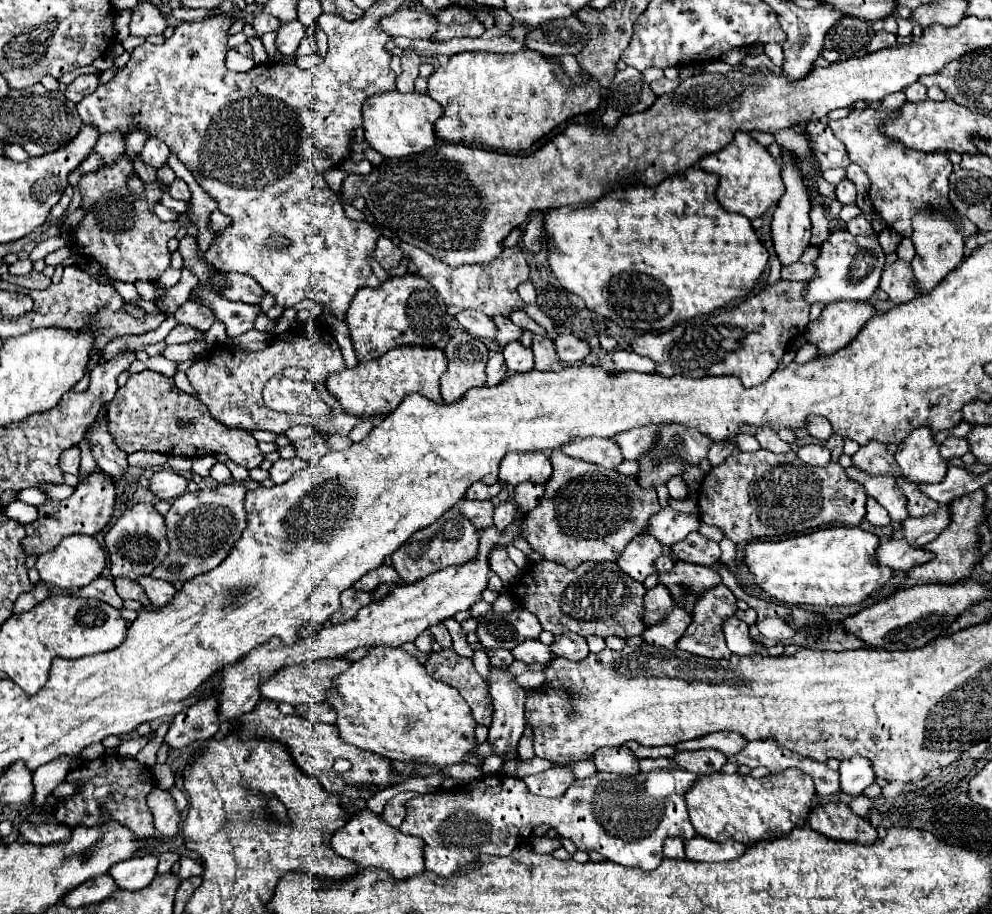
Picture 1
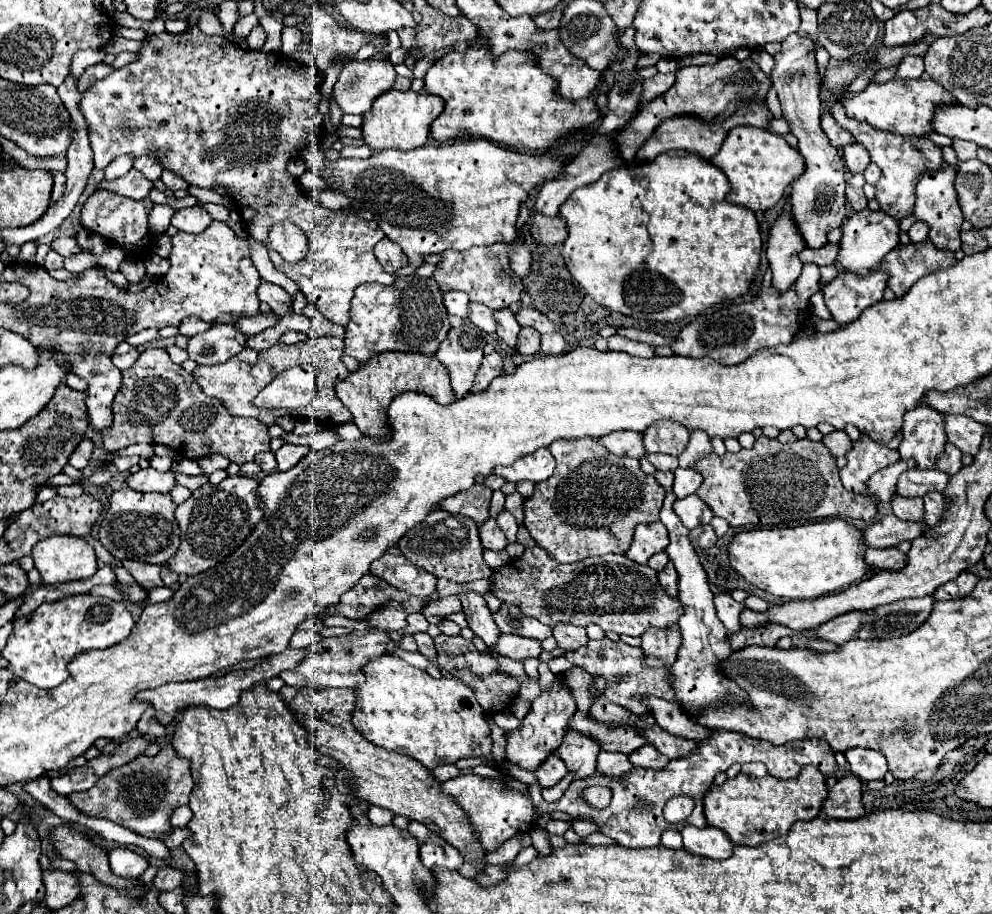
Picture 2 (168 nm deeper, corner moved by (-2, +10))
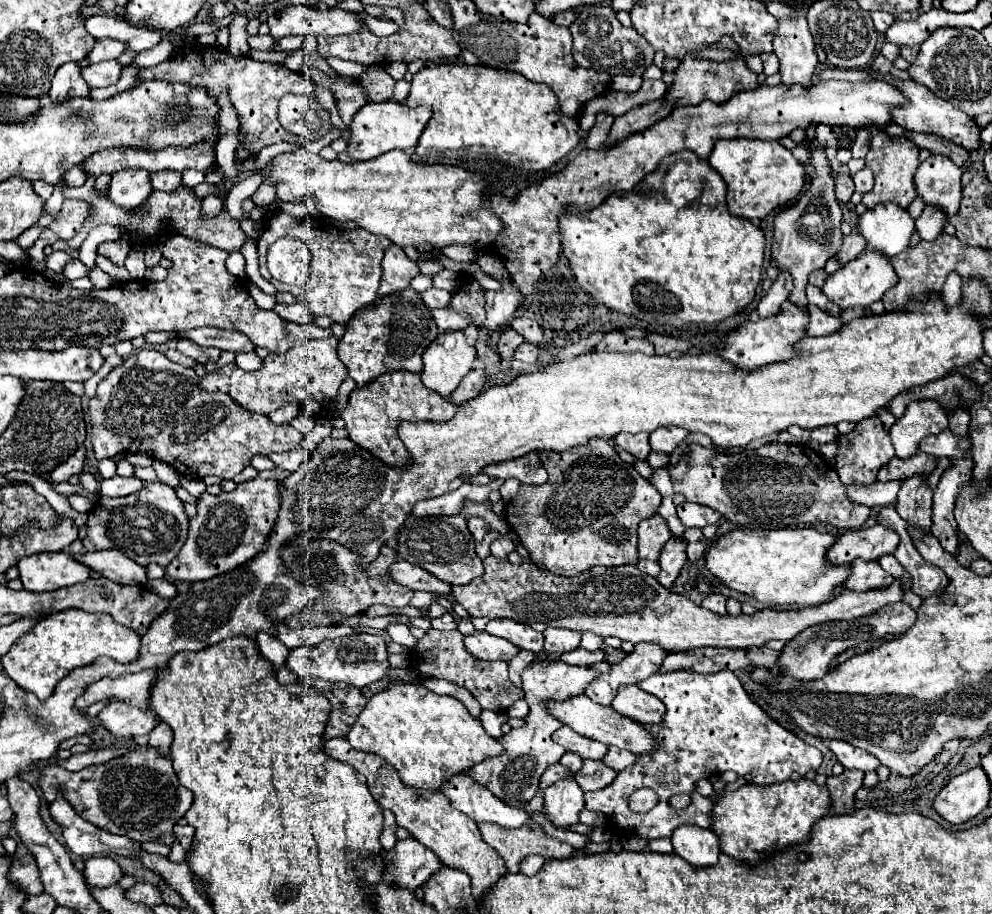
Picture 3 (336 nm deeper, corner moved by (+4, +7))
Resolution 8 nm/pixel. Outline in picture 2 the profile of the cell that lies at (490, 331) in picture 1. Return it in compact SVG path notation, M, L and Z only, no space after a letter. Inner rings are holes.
M462 291L444 293L444 305L450 315L458 315L458 317L468 315L468 297Z

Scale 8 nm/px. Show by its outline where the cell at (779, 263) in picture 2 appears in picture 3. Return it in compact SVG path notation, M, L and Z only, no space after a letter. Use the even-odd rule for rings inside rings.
M778 270L778 278L772 282L770 290L766 292L766 296L758 304L758 314L762 318L778 314L780 306L788 300L790 292L792 292L792 276L790 276L790 272L788 270Z

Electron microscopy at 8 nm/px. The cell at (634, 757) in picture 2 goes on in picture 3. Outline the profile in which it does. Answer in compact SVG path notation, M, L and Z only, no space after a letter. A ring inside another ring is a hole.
M610 746L608 748L608 752L606 752L606 756L602 758L610 768L614 768L614 770L622 770L622 768L628 768L628 766L632 766L632 764L636 764L636 760L638 760L638 756L636 754L632 754L632 752L626 752L626 750L620 750L620 748L614 748L614 746Z

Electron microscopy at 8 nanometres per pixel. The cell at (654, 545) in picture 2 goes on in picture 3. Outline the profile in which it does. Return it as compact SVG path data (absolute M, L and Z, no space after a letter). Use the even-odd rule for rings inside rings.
M654 514L648 520L642 520L638 526L638 558L640 560L658 560L660 550L670 540L670 530L662 516Z

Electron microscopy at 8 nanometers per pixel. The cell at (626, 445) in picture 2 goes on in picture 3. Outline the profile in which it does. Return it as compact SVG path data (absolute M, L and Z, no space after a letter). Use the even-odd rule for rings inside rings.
M638 432L638 434L618 434L618 436L614 436L614 442L616 442L616 446L620 446L626 452L630 452L638 460L646 460L648 454L650 454L648 434L646 432Z

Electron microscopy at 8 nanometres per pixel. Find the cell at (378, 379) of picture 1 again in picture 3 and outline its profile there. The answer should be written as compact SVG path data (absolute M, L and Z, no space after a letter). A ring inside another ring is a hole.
M394 370L380 374L376 380L354 388L344 412L340 414L344 420L344 428L350 434L350 440L356 442L360 448L372 452L374 456L382 458L386 464L402 466L410 462L410 454L406 452L402 440L398 438L398 422L400 420L434 420L444 422L450 420L456 412L456 406L448 400L444 400L438 392L426 388L420 380L420 374L406 372L406 370Z

